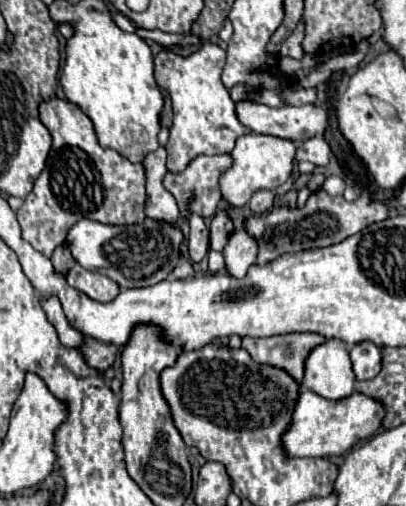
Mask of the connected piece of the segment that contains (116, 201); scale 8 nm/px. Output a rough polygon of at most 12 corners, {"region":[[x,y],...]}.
{"region":[[44,99],[52,149],[16,211],[24,241],[80,217],[144,221],[144,167],[102,149],[90,117]]}

